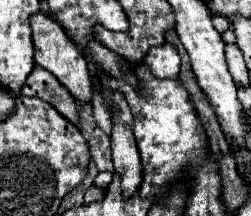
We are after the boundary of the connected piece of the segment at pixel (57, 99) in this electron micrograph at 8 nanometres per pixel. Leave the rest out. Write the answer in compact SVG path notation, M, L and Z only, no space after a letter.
M35 64L35 68L29 74L21 94L23 96L35 96L35 98L41 98L41 100L53 104L53 108L63 118L67 118L69 122L79 126L79 110L77 110L79 106L77 106L77 100L73 100L71 92L51 72L43 70L39 64Z

